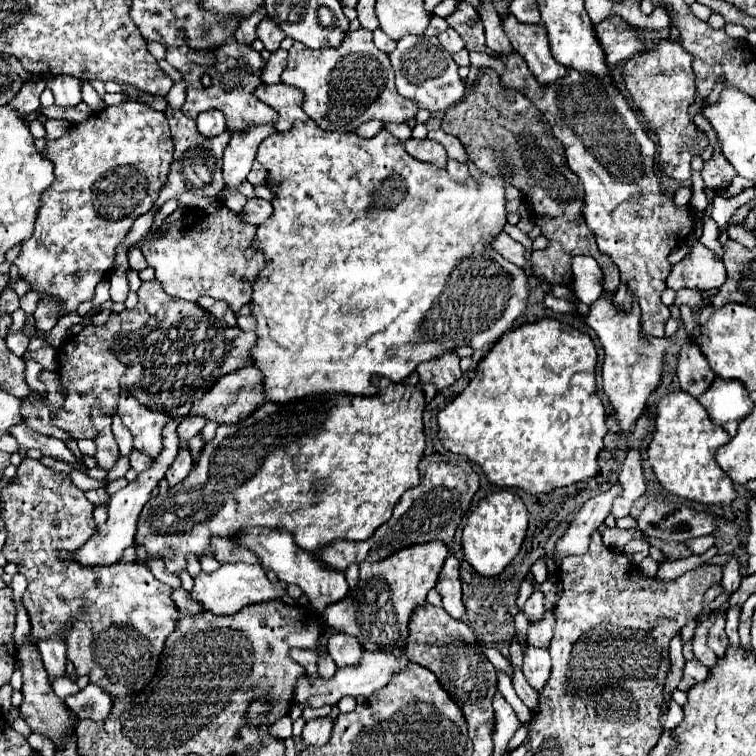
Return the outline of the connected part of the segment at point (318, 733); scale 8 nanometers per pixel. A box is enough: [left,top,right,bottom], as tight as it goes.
[302,716,334,746]

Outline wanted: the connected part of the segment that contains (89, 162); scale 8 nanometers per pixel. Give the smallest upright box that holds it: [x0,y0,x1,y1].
[14,102,174,314]

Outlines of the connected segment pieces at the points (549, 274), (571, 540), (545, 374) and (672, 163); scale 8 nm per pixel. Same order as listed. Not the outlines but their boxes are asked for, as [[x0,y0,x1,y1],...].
[[440,70,620,292],[544,482,620,572],[438,318,606,494],[622,40,708,182]]

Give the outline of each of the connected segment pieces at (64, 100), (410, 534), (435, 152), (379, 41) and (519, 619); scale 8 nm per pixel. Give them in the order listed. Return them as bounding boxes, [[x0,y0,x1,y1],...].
[[48,74,82,108],[318,456,476,570],[404,138,446,168],[372,28,394,54],[514,612,530,653]]

